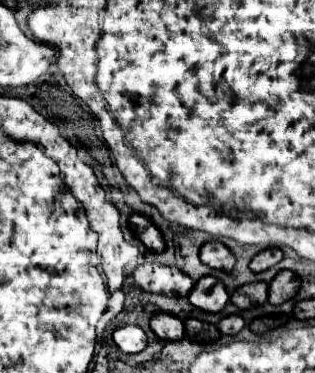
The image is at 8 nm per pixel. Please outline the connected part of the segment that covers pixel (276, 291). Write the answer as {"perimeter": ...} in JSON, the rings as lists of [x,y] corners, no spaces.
{"perimeter":[[[283,270],[269,284],[269,302],[283,304],[291,300],[297,294],[297,290],[299,290],[299,278],[291,270]]]}

